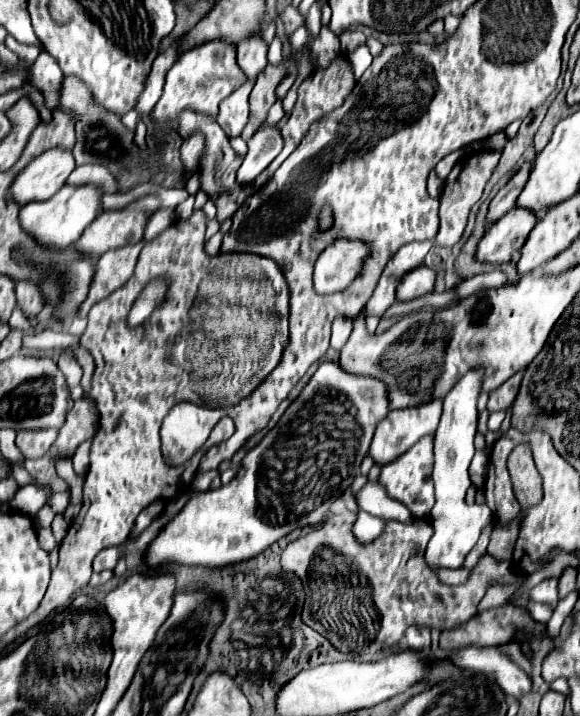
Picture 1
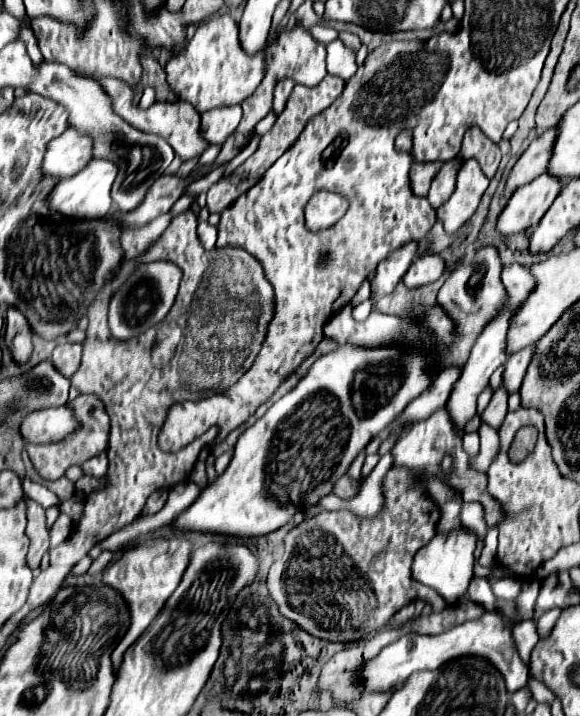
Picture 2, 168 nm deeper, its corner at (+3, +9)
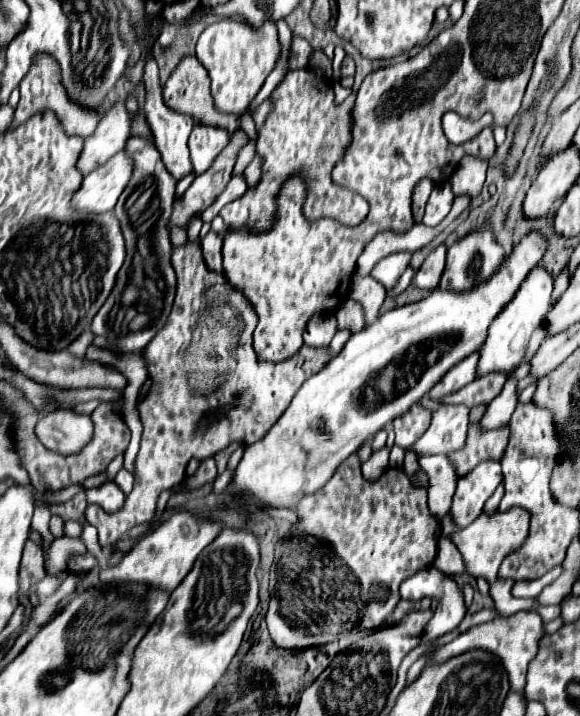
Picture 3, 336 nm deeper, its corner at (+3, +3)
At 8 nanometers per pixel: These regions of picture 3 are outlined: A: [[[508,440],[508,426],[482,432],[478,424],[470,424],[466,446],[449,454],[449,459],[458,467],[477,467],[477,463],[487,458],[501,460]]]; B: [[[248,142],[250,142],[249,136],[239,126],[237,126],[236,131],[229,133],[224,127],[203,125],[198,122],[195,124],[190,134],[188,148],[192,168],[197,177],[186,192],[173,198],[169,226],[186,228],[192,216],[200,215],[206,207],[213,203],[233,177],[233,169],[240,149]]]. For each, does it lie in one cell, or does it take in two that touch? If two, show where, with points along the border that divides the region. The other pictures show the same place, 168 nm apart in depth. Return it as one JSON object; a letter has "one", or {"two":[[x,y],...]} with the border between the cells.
{"A":"one","B":{"two":[[230,133],[229,140],[224,148],[213,159],[207,169],[197,176]]}}

